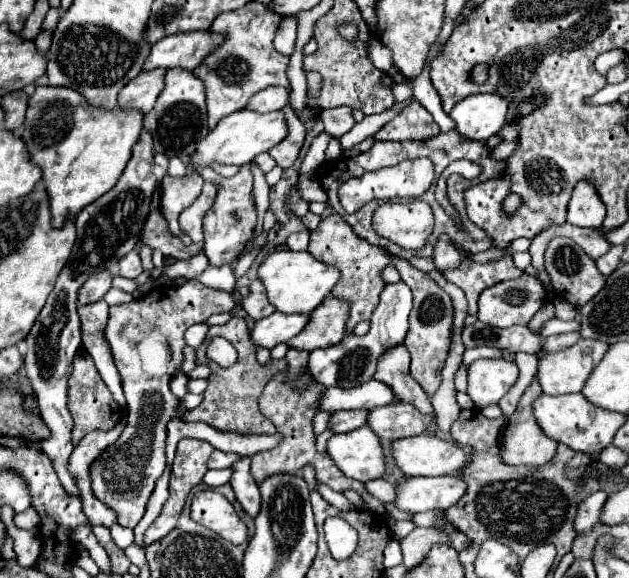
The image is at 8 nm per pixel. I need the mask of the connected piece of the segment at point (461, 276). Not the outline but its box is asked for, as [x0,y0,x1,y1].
[442,247,524,315]

